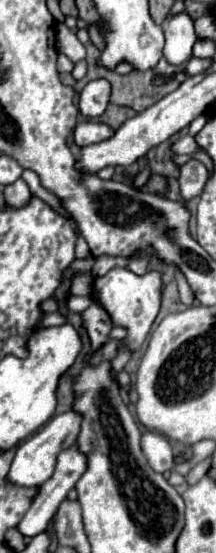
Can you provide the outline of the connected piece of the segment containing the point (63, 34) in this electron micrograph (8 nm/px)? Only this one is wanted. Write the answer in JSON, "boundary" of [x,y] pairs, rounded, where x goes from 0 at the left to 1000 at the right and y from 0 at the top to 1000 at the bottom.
{"boundary":[[[296,42],[269,45],[269,63],[259,63],[259,85],[269,85],[269,96],[306,99],[324,110],[361,114],[370,107],[398,103],[398,85],[361,74],[352,60],[324,56]]]}

